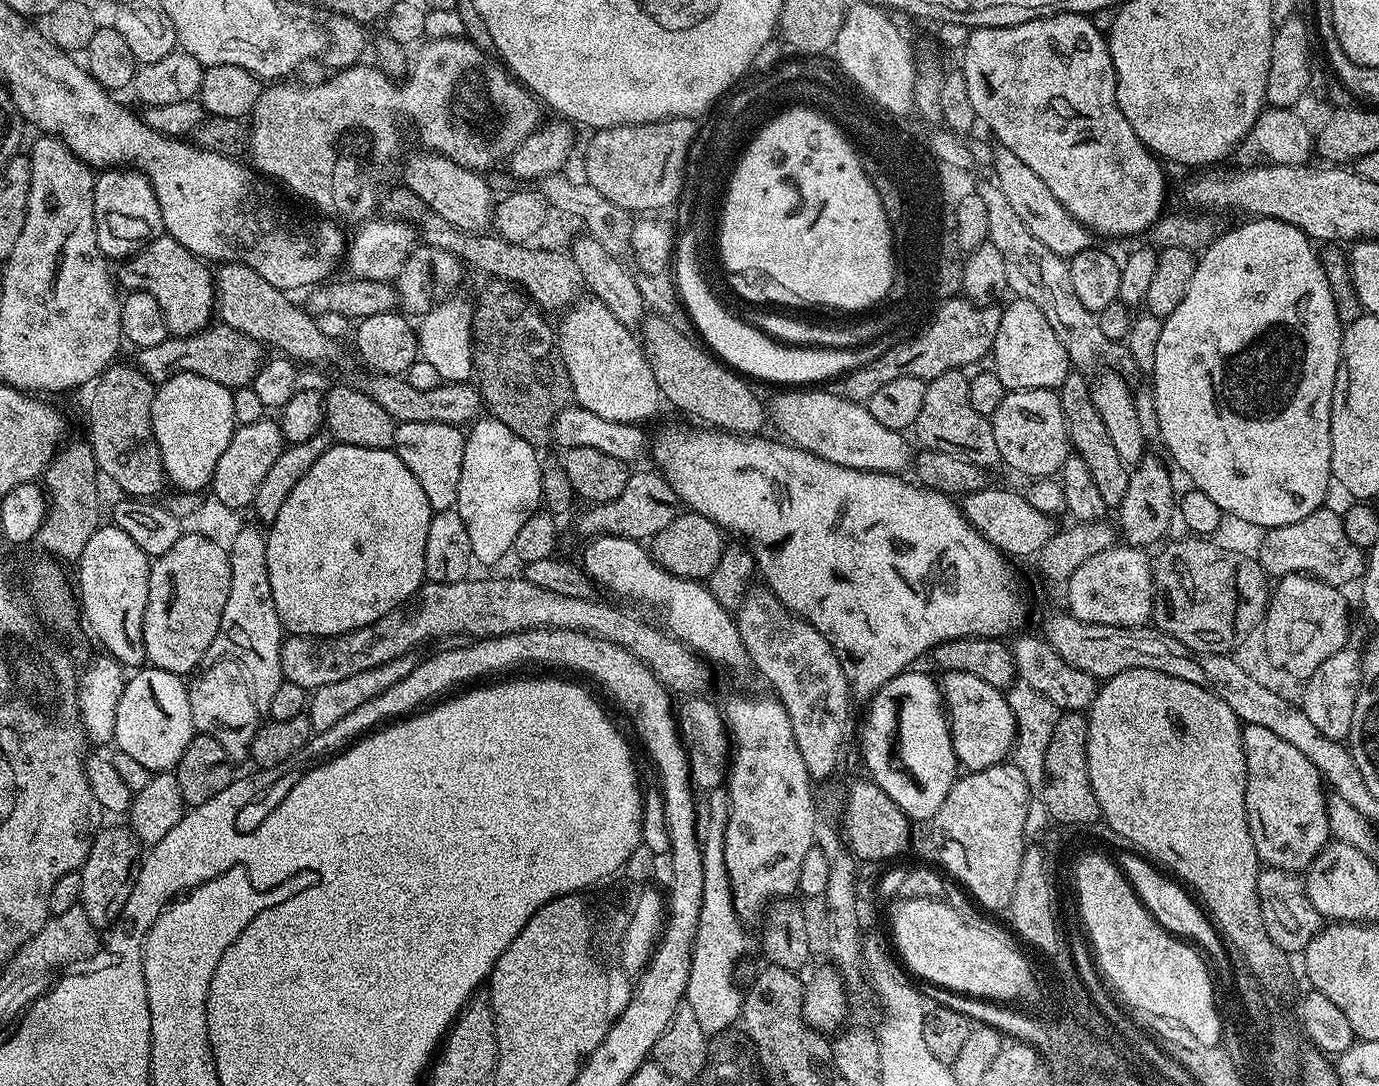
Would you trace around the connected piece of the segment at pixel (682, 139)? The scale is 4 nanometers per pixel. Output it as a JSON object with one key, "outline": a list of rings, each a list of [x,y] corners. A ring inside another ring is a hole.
{"outline":[[[673,118],[656,120],[653,124],[619,124],[617,128],[601,128],[588,144],[584,152],[584,176],[587,183],[610,198],[614,206],[622,206],[633,214],[656,214],[659,208],[671,209],[680,199],[683,190],[684,169],[688,163],[688,151],[697,136],[698,124],[692,118]]]}

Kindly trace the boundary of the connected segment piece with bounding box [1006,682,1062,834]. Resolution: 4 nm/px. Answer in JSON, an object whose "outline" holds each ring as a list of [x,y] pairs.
{"outline":[[[1017,682],[1007,689],[1006,695],[1016,723],[1016,742],[1010,753],[1010,760],[1018,770],[1022,770],[1022,778],[1026,778],[1029,793],[1036,797],[1030,804],[1030,828],[1031,831],[1036,831],[1036,834],[1040,834],[1048,828],[1050,823],[1048,808],[1043,799],[1040,799],[1044,794],[1046,746],[1050,746],[1050,734],[1054,734],[1054,726],[1062,712],[1042,694],[1036,693],[1030,686],[1021,682]]]}

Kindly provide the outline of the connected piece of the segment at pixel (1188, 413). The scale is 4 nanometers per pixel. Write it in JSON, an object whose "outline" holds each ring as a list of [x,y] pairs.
{"outline":[[[1252,218],[1247,222],[1249,224],[1244,224],[1241,228],[1234,228],[1230,232],[1224,233],[1204,253],[1199,253],[1196,269],[1194,270],[1194,278],[1190,278],[1190,290],[1186,290],[1186,298],[1182,298],[1182,302],[1176,307],[1174,314],[1163,317],[1162,334],[1158,334],[1158,347],[1154,349],[1154,366],[1150,373],[1150,379],[1152,379],[1152,396],[1156,399],[1156,424],[1160,427],[1160,436],[1164,439],[1164,444],[1168,447],[1169,454],[1172,455],[1173,461],[1171,460],[1171,463],[1173,465],[1176,463],[1192,479],[1190,481],[1191,487],[1202,490],[1202,494],[1207,494],[1212,501],[1218,502],[1218,506],[1229,517],[1237,516],[1238,519],[1245,520],[1246,523],[1260,528],[1259,530],[1267,530],[1278,526],[1290,526],[1290,522],[1302,522],[1302,518],[1314,514],[1314,510],[1325,507],[1327,500],[1324,499],[1328,496],[1328,484],[1331,485],[1333,483],[1332,463],[1330,462],[1330,418],[1332,417],[1332,395],[1334,394],[1336,375],[1340,365],[1342,325],[1338,314],[1334,310],[1336,299],[1330,294],[1330,282],[1326,282],[1326,274],[1324,273],[1324,267],[1320,265],[1317,249],[1312,249],[1315,248],[1313,241],[1308,239],[1306,233],[1281,220]]]}

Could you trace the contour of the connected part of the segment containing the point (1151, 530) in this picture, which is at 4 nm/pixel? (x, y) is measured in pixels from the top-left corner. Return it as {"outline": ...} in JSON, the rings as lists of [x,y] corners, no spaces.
{"outline":[[[1146,454],[1128,473],[1128,489],[1118,509],[1118,532],[1125,545],[1143,549],[1147,549],[1148,544],[1159,545],[1165,539],[1163,536],[1167,534],[1172,520],[1174,524],[1178,512],[1178,492],[1172,489],[1169,465],[1165,464],[1158,457]]]}

